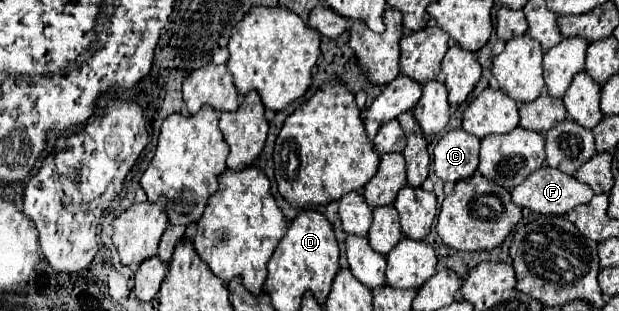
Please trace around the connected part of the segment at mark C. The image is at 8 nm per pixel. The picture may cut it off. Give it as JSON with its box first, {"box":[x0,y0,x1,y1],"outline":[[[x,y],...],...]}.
{"box":[433,129,479,181],"outline":[[[453,129],[449,133],[445,133],[435,149],[433,149],[433,171],[441,181],[461,181],[471,177],[477,171],[477,163],[479,163],[479,139],[471,137],[465,129]]]}

